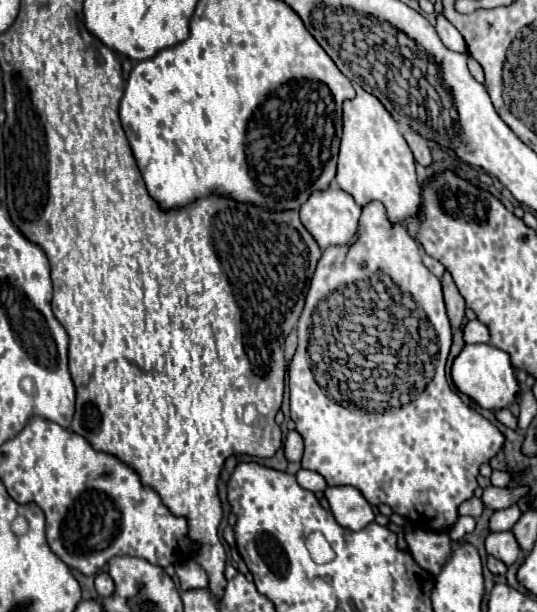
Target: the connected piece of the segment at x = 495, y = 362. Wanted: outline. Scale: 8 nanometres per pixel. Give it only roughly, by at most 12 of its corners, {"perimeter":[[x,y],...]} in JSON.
{"perimeter":[[467,343],[451,379],[491,411],[519,393],[509,355]]}

